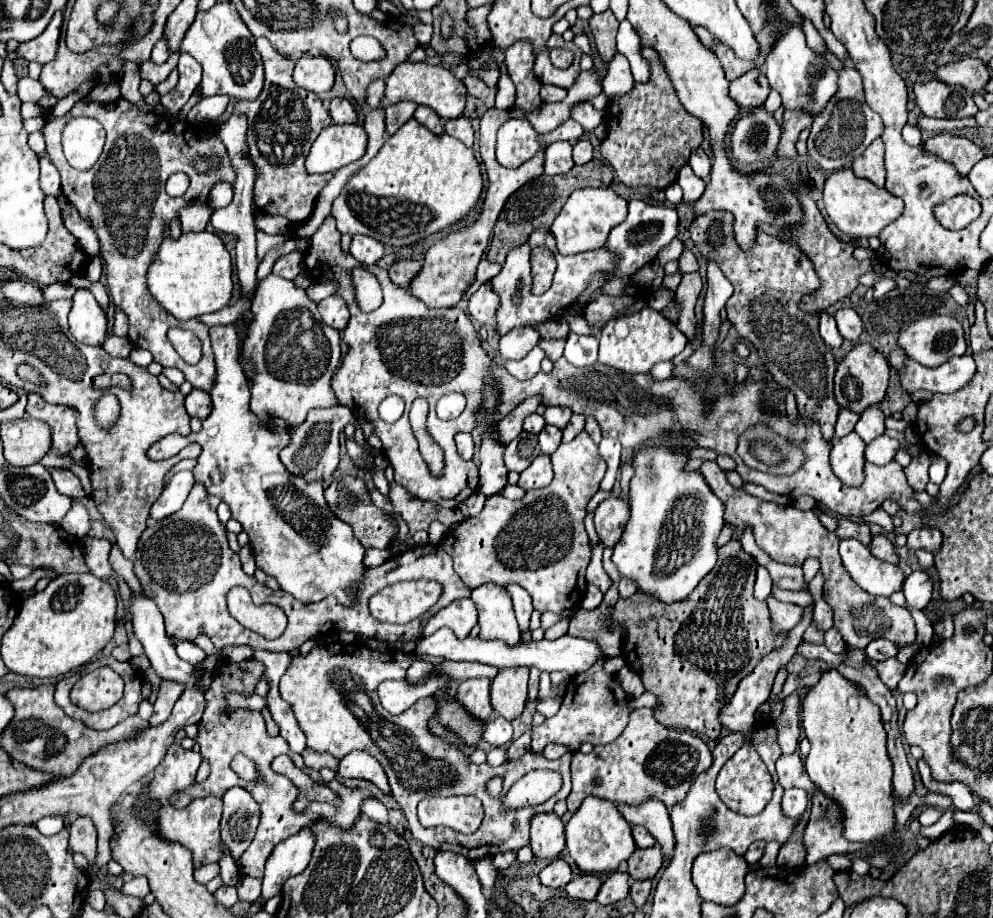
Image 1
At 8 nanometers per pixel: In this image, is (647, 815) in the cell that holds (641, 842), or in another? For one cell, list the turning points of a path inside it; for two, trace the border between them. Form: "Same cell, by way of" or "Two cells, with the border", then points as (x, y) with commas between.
Two cells, with the border (631, 826), (645, 826), (650, 831), (650, 834), (652, 834), (652, 836), (654, 836), (654, 838), (656, 839), (657, 845)

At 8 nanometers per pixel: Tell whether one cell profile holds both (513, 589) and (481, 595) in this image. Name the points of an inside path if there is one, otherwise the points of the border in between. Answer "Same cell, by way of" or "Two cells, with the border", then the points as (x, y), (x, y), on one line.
Two cells, with the border (505, 587), (505, 589), (508, 591), (508, 594), (510, 595), (510, 598), (512, 599), (513, 611), (515, 611), (515, 615), (521, 633)

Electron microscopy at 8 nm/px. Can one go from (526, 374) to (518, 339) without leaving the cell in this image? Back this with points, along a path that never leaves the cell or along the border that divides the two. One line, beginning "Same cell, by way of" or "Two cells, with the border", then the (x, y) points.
Two cells, with the border (502, 362), (521, 360), (532, 348), (538, 345)

